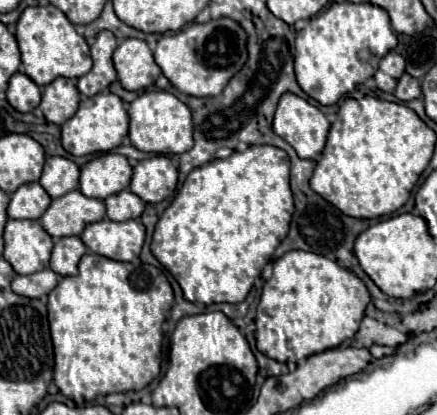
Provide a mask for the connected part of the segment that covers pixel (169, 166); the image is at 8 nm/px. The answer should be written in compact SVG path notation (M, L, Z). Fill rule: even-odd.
M155 155L139 161L133 167L133 179L129 189L135 191L145 203L159 203L175 193L177 167L165 155Z

